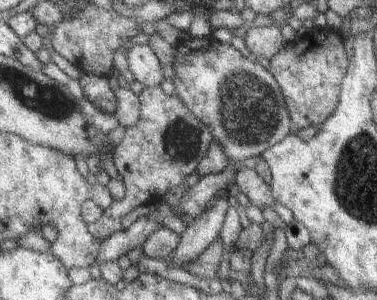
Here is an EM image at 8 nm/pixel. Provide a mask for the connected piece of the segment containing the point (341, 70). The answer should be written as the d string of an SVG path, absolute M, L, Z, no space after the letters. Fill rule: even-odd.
M308 27L269 60L269 69L282 86L291 112L291 121L294 121L297 129L318 126L337 107L340 85L350 62L343 44L338 30L325 27L314 31Z

